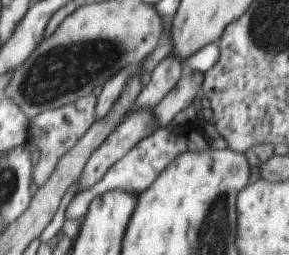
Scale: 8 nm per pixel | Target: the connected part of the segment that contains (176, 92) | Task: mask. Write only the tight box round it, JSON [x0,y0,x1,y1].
[153,71,203,129]

